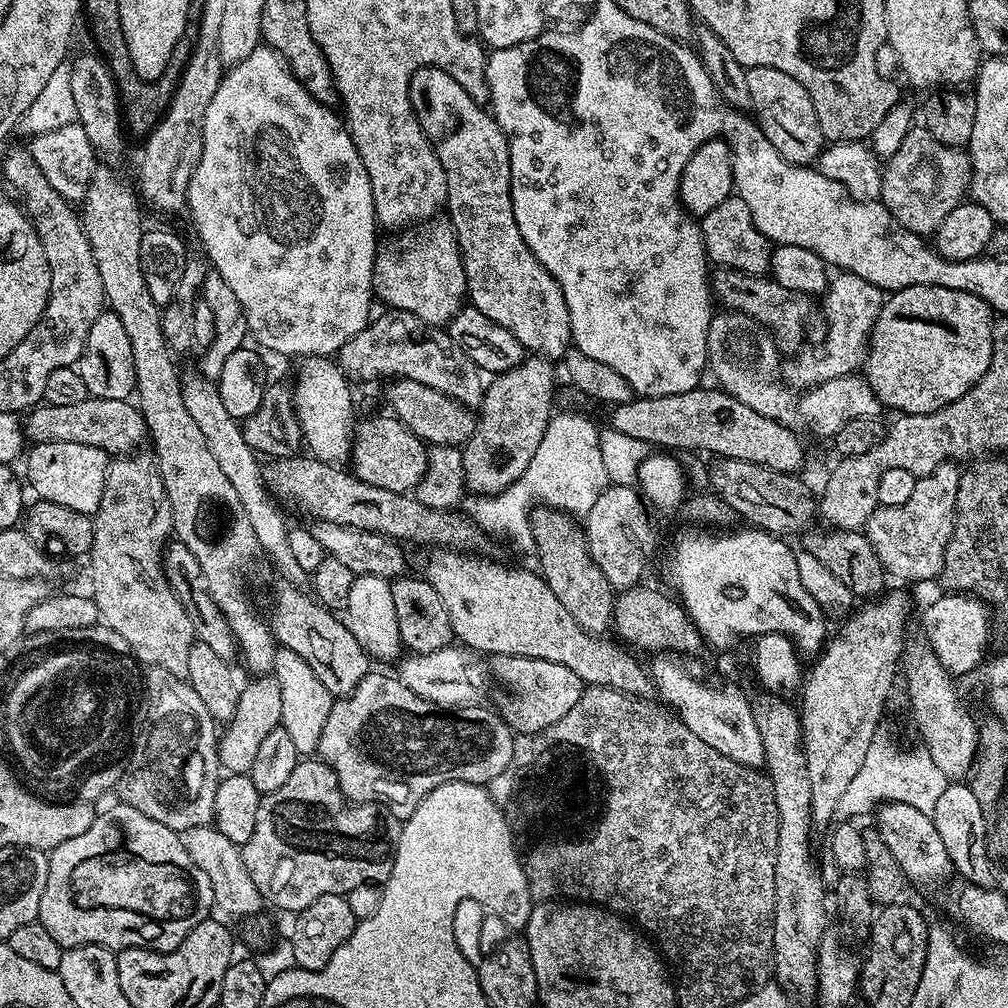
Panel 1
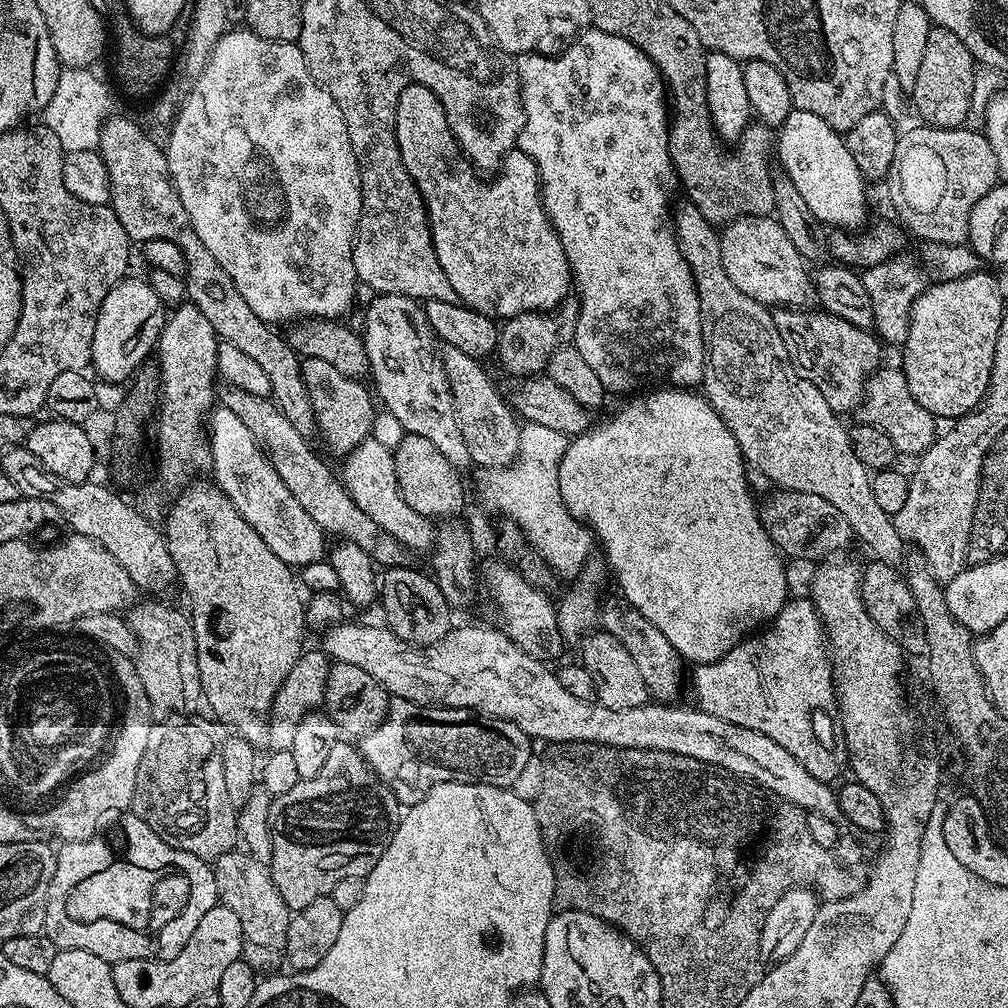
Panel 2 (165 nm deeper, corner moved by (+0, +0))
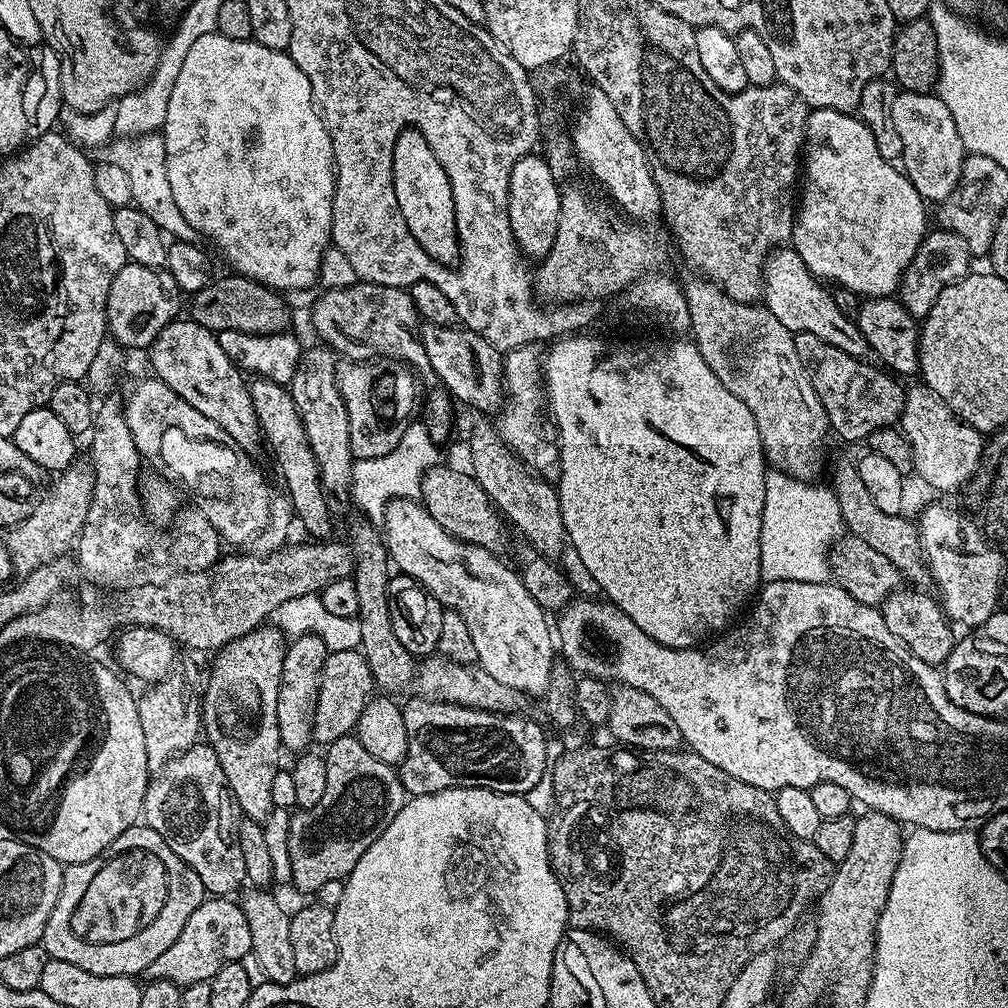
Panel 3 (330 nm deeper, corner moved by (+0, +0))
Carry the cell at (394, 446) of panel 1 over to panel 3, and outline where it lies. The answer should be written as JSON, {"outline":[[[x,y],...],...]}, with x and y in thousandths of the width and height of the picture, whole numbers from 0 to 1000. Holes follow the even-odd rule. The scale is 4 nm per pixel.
{"outline":[[[438,463],[426,464],[418,474],[416,495],[427,514],[431,514],[438,526],[462,540],[478,542],[483,548],[499,549],[504,540],[504,532],[500,529],[502,520],[482,486],[478,486],[471,472],[463,467],[460,469],[452,464]]]}

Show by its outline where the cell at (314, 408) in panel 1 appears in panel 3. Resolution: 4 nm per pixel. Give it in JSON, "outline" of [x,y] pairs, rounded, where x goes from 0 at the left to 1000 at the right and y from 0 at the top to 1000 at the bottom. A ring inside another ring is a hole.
{"outline":[[[393,495],[382,502],[379,515],[379,531],[385,542],[385,554],[394,568],[406,571],[415,576],[422,585],[431,589],[441,604],[458,609],[462,617],[462,625],[466,625],[466,637],[470,637],[472,655],[475,662],[482,665],[488,673],[494,673],[500,681],[527,688],[540,688],[546,677],[548,660],[548,643],[550,647],[550,627],[546,615],[542,612],[541,604],[522,585],[520,576],[511,566],[508,567],[496,557],[497,553],[491,548],[483,548],[478,542],[462,540],[450,534],[421,505],[420,499],[412,495]]]}

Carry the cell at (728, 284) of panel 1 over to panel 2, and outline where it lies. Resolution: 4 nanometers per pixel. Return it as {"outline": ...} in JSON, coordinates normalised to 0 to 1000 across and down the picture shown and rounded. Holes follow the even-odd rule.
{"outline":[[[771,305],[766,310],[768,323],[776,331],[776,339],[786,356],[791,371],[800,375],[823,399],[830,411],[852,406],[857,396],[857,385],[870,365],[874,364],[875,341],[862,326],[852,325],[839,315],[831,315],[816,308],[795,308]]]}

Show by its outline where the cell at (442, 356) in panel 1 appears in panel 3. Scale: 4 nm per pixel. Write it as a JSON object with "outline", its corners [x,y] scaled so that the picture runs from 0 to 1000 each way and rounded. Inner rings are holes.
{"outline":[[[487,420],[469,423],[464,448],[468,451],[467,471],[482,486],[497,513],[524,535],[521,537],[530,547],[545,554],[555,553],[562,543],[555,487],[539,473],[529,471],[523,459],[500,440]]]}

